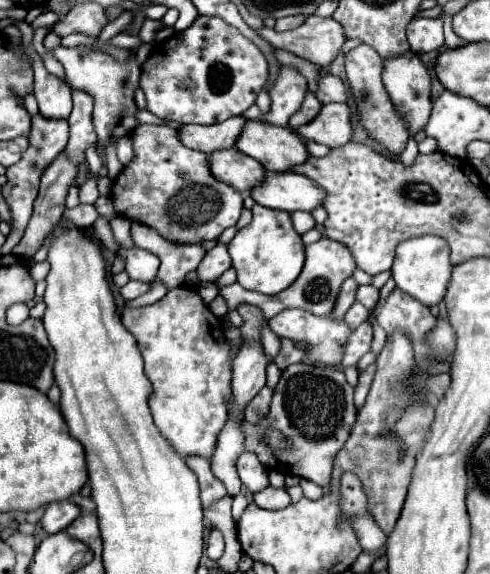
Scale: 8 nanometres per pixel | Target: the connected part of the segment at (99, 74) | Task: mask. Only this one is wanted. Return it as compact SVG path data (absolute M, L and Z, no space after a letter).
M57 47L53 55L63 63L65 67L65 79L73 89L85 91L93 95L95 109L93 109L93 125L99 137L97 143L97 153L105 161L105 149L109 145L115 145L121 137L127 137L133 133L133 129L139 125L137 121L137 105L135 105L135 91L139 87L139 73L141 67L135 57L135 49L129 49L127 61L117 61L115 57L107 53L85 53L81 55L79 49L67 49L67 47Z

